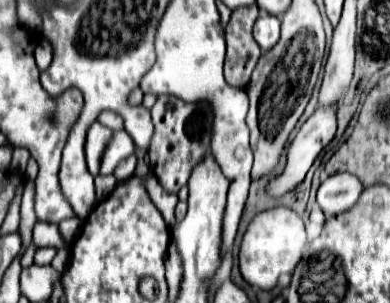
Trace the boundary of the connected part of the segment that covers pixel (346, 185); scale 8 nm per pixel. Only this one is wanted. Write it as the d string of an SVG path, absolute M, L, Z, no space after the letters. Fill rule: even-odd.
M334 173L326 181L322 181L318 189L318 205L322 207L324 215L330 219L350 211L356 205L362 191L364 185L356 175Z

